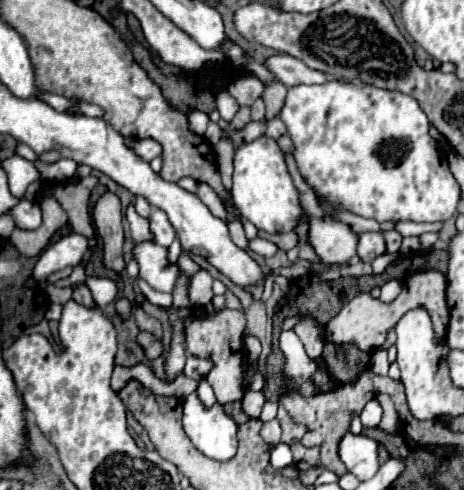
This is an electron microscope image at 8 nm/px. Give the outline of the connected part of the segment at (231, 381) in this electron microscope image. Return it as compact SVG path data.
M221 310L211 314L209 318L197 318L191 314L187 318L185 328L185 340L187 340L187 352L197 358L209 358L213 362L213 368L207 372L205 380L215 390L219 404L231 404L245 396L245 388L241 388L241 364L243 364L243 314L239 310Z

